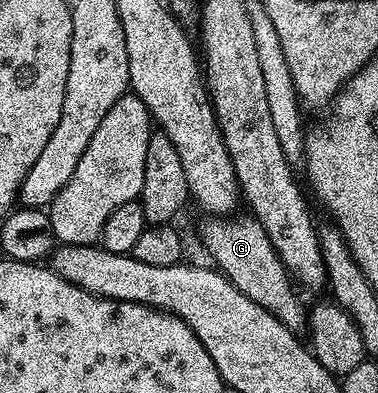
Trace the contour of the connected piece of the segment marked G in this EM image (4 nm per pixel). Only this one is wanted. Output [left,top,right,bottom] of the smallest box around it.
[201,213,309,332]

